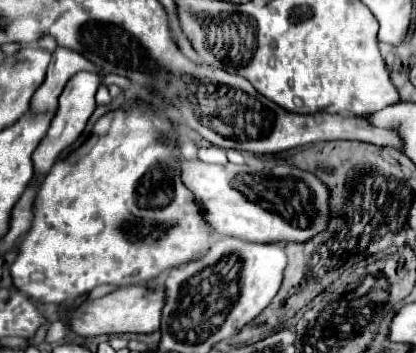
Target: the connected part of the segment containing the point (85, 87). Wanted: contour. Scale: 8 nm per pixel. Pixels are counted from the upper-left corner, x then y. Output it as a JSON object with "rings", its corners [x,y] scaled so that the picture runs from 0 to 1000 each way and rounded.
{"rings":[[[192,201],[159,235],[159,246],[154,246],[154,258],[144,269],[139,314],[135,314],[135,326],[125,337],[125,354],[120,354],[111,388],[96,399],[91,422],[77,439],[87,496],[111,496],[120,484],[120,473],[130,467],[130,456],[139,450],[139,439],[192,388],[192,377],[207,360],[207,343],[216,337],[216,326],[231,309],[231,280],[226,275],[231,275],[236,241],[240,241],[240,218],[231,207],[216,207],[216,201]]]}

